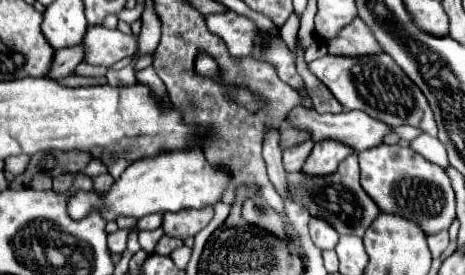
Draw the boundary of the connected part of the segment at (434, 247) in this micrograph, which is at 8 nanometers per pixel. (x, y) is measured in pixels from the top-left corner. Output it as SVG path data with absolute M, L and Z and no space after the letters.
M438 231L428 235L428 245L432 251L432 257L440 257L440 253L448 247L448 231Z

